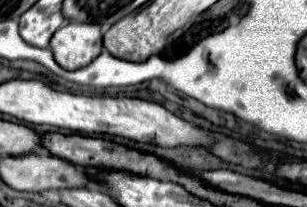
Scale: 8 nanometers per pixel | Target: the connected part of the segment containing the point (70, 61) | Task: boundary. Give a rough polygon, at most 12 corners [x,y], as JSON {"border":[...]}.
{"border":[[68,23],[50,49],[60,67],[82,69],[102,51],[100,27]]}

